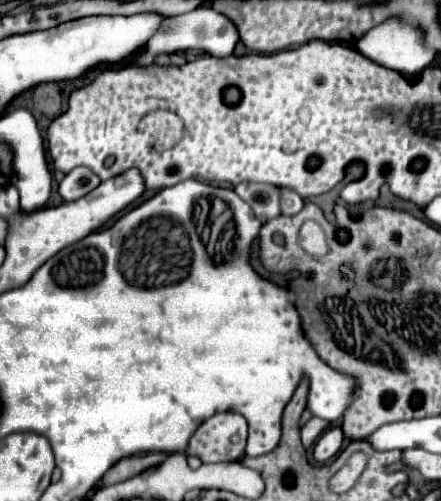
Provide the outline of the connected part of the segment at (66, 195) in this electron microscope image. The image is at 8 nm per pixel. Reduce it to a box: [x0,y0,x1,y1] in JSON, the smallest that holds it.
[59,167,101,201]

